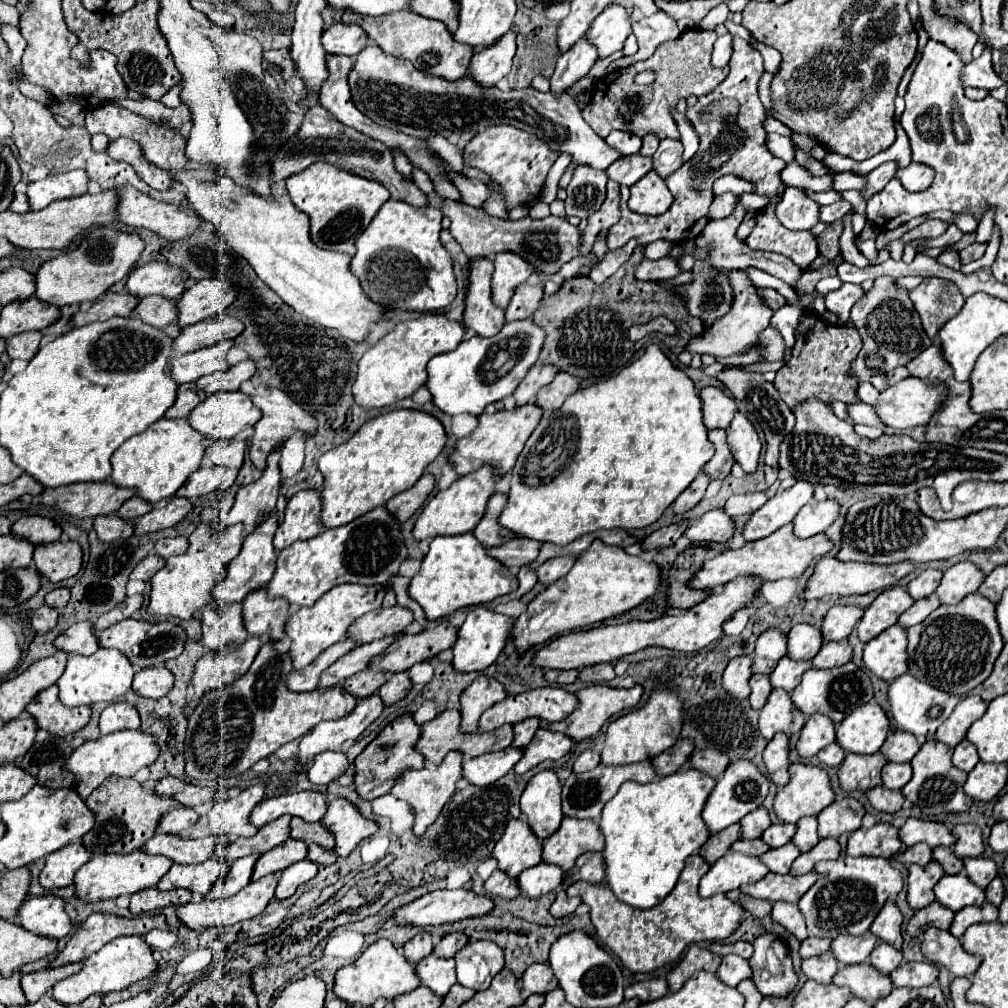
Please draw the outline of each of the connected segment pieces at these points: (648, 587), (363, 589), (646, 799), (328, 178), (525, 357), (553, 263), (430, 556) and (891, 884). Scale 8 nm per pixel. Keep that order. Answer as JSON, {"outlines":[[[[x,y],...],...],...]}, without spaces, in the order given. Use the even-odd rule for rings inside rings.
{"outlines":[[[[595,539],[591,543],[591,547],[579,555],[579,559],[573,565],[573,569],[565,577],[561,577],[559,581],[551,583],[543,593],[539,593],[527,605],[527,611],[517,617],[515,627],[513,627],[515,647],[519,649],[519,653],[523,653],[523,651],[527,651],[533,645],[545,643],[545,641],[553,639],[555,635],[561,635],[563,631],[573,631],[573,629],[589,627],[593,623],[605,621],[607,617],[615,617],[615,615],[627,613],[629,609],[641,605],[649,597],[653,597],[659,591],[659,587],[661,587],[661,569],[659,569],[657,563],[647,563],[641,557],[629,555],[623,547],[603,545],[601,539]]],[[[347,583],[347,585],[337,585],[331,591],[327,591],[313,607],[301,607],[297,613],[293,613],[285,625],[285,631],[291,639],[289,655],[293,659],[293,667],[295,669],[307,667],[327,647],[341,641],[347,635],[347,627],[351,627],[351,623],[355,623],[355,619],[359,619],[367,611],[373,611],[383,605],[383,597],[385,597],[383,587],[375,587],[375,585],[367,587],[367,585]]],[[[679,769],[647,785],[631,781],[621,785],[617,795],[605,805],[599,825],[605,837],[605,881],[619,901],[649,909],[661,903],[675,887],[685,859],[709,837],[701,809],[713,787],[715,779],[697,769]]],[[[315,163],[305,171],[287,179],[287,191],[293,205],[309,215],[311,239],[321,249],[333,249],[355,255],[355,241],[367,229],[375,213],[389,199],[389,191],[381,183],[361,179],[329,163]]],[[[523,319],[523,321],[511,321],[505,323],[503,329],[499,331],[499,335],[493,337],[471,337],[467,341],[463,341],[457,349],[447,351],[447,353],[439,353],[435,355],[429,363],[427,363],[427,389],[433,395],[435,405],[449,413],[449,415],[457,415],[457,413],[471,413],[471,415],[481,415],[485,405],[495,403],[507,395],[511,395],[515,391],[515,387],[519,387],[519,383],[523,381],[523,377],[527,375],[527,371],[535,365],[535,361],[539,359],[539,351],[543,347],[545,341],[545,331],[541,325],[537,325],[531,319]],[[511,337],[521,337],[525,341],[525,351],[519,355],[517,363],[511,367],[495,367],[495,359],[491,357],[493,349],[499,347],[505,339]]],[[[451,199],[441,201],[441,209],[451,219],[451,235],[455,241],[463,247],[467,257],[493,257],[499,251],[515,251],[531,265],[537,273],[555,273],[559,267],[573,257],[579,255],[581,247],[581,231],[579,227],[571,225],[565,217],[545,217],[545,219],[519,219],[519,221],[507,221],[497,217],[487,217],[483,209],[475,209],[467,203],[451,203]]],[[[473,533],[441,535],[431,541],[429,553],[423,557],[423,565],[409,585],[409,595],[425,609],[427,619],[439,619],[459,607],[485,603],[517,589],[519,579],[513,571],[503,567],[503,563],[495,563],[487,551],[489,547],[483,547]]],[[[849,857],[821,861],[813,869],[819,873],[815,885],[799,899],[799,911],[805,917],[807,931],[813,937],[835,939],[839,935],[863,935],[889,897],[897,897],[903,877],[883,857]]]]}

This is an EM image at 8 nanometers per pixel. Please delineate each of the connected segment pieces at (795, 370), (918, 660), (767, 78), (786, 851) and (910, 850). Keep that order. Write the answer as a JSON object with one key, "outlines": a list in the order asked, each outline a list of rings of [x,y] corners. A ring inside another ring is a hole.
{"outlines":[[[[803,311],[801,317],[799,317],[799,325],[795,329],[795,349],[793,349],[793,359],[783,365],[777,375],[775,375],[775,381],[773,385],[777,387],[781,399],[791,407],[795,409],[799,403],[811,399],[811,397],[817,397],[817,399],[823,399],[823,403],[829,405],[831,409],[831,403],[833,401],[843,401],[843,403],[861,403],[861,399],[857,397],[857,385],[859,385],[859,379],[855,379],[855,375],[851,375],[851,363],[855,361],[855,355],[859,355],[861,351],[861,337],[855,329],[851,327],[843,327],[843,325],[831,325],[831,323],[825,323],[821,321],[813,311]]],[[[979,593],[967,595],[957,605],[937,607],[923,623],[907,629],[909,671],[915,679],[931,683],[949,695],[967,695],[977,689],[991,673],[1003,639],[995,621],[995,605]],[[975,665],[975,673],[973,673]]],[[[765,71],[758,83],[759,97],[768,113],[770,113],[772,110],[772,102],[770,97],[770,85],[772,78],[773,76]]],[[[787,843],[783,847],[769,849],[763,857],[759,857],[759,861],[767,865],[769,871],[773,873],[789,873],[789,867],[797,857],[799,857],[799,849],[793,843]]],[[[919,843],[919,845],[913,845],[913,847],[907,847],[903,853],[895,855],[895,859],[903,865],[911,865],[911,863],[917,863],[917,865],[925,865],[931,861],[931,847],[925,845],[925,843]]]]}

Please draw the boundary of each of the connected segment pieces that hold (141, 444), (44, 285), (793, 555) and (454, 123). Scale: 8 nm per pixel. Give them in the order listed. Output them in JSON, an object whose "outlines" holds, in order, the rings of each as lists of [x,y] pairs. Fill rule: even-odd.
{"outlines":[[[[159,419],[141,435],[129,437],[111,457],[113,473],[111,483],[117,487],[137,489],[137,495],[147,503],[159,503],[185,483],[185,479],[199,469],[205,445],[205,437],[197,433],[187,419]]],[[[97,227],[91,229],[85,237],[85,241],[79,243],[79,247],[67,255],[55,257],[41,265],[37,273],[37,291],[35,297],[39,297],[45,303],[63,307],[71,303],[83,303],[83,301],[95,301],[99,295],[103,295],[111,285],[127,277],[127,273],[137,263],[143,241],[137,235],[121,233],[111,227]]],[[[791,525],[781,527],[779,531],[771,533],[769,537],[749,541],[739,549],[727,549],[719,555],[713,555],[709,561],[705,561],[703,569],[691,579],[691,587],[695,589],[715,589],[721,583],[729,583],[731,579],[739,575],[759,575],[765,581],[775,581],[781,577],[799,577],[813,559],[823,557],[833,547],[831,539],[823,533],[813,535],[811,539],[795,539],[795,533],[791,531]]],[[[369,43],[355,59],[349,73],[349,87],[355,107],[375,123],[395,129],[399,133],[425,139],[429,135],[443,135],[451,141],[467,129],[485,129],[489,125],[513,125],[535,133],[551,149],[569,153],[575,163],[585,163],[595,169],[607,169],[621,153],[613,151],[603,137],[599,137],[581,117],[579,107],[569,95],[541,93],[533,87],[499,91],[497,87],[479,87],[467,75],[457,83],[437,79],[437,75],[423,75],[407,59],[391,57],[381,51],[377,43]]]]}

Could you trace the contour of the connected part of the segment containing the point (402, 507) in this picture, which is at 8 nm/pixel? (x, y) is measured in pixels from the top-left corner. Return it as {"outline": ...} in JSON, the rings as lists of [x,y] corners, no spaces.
{"outline":[[[425,473],[411,489],[391,497],[385,507],[389,509],[389,513],[393,513],[403,523],[427,501],[433,487],[435,487],[435,477],[431,473]]]}

